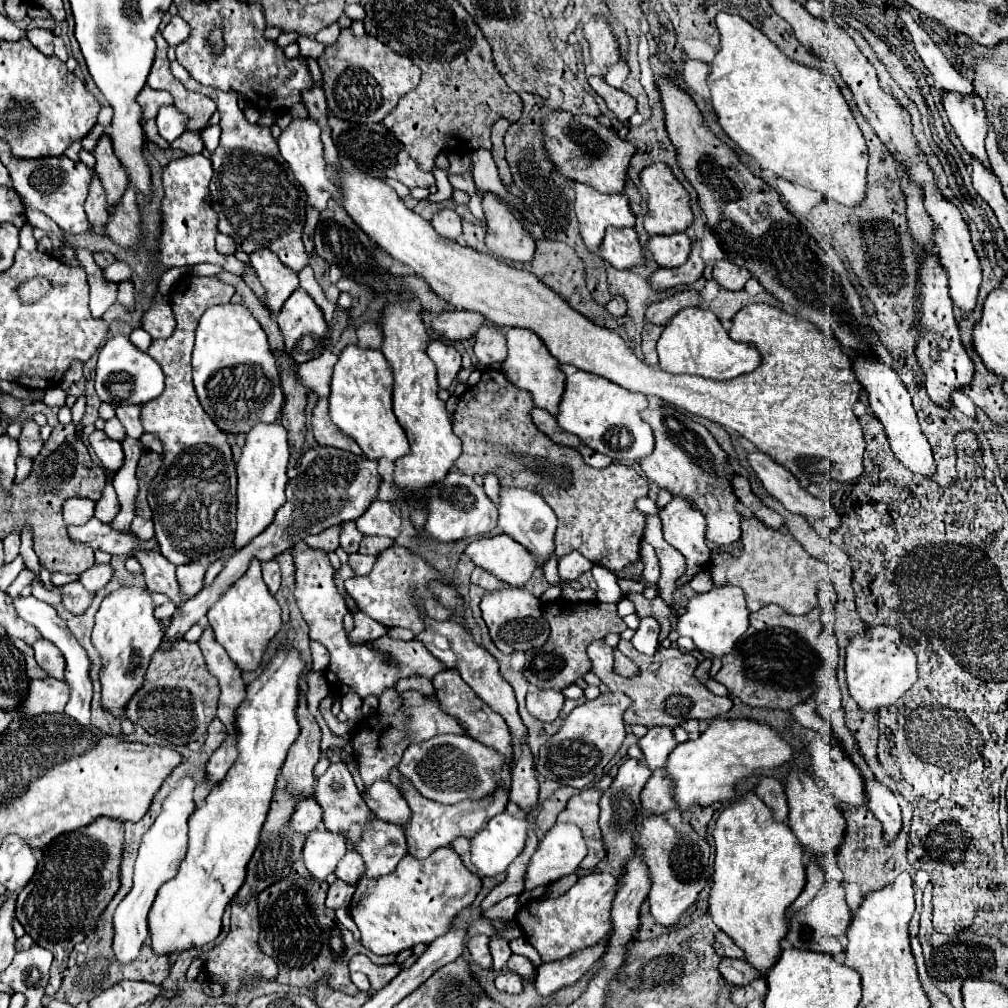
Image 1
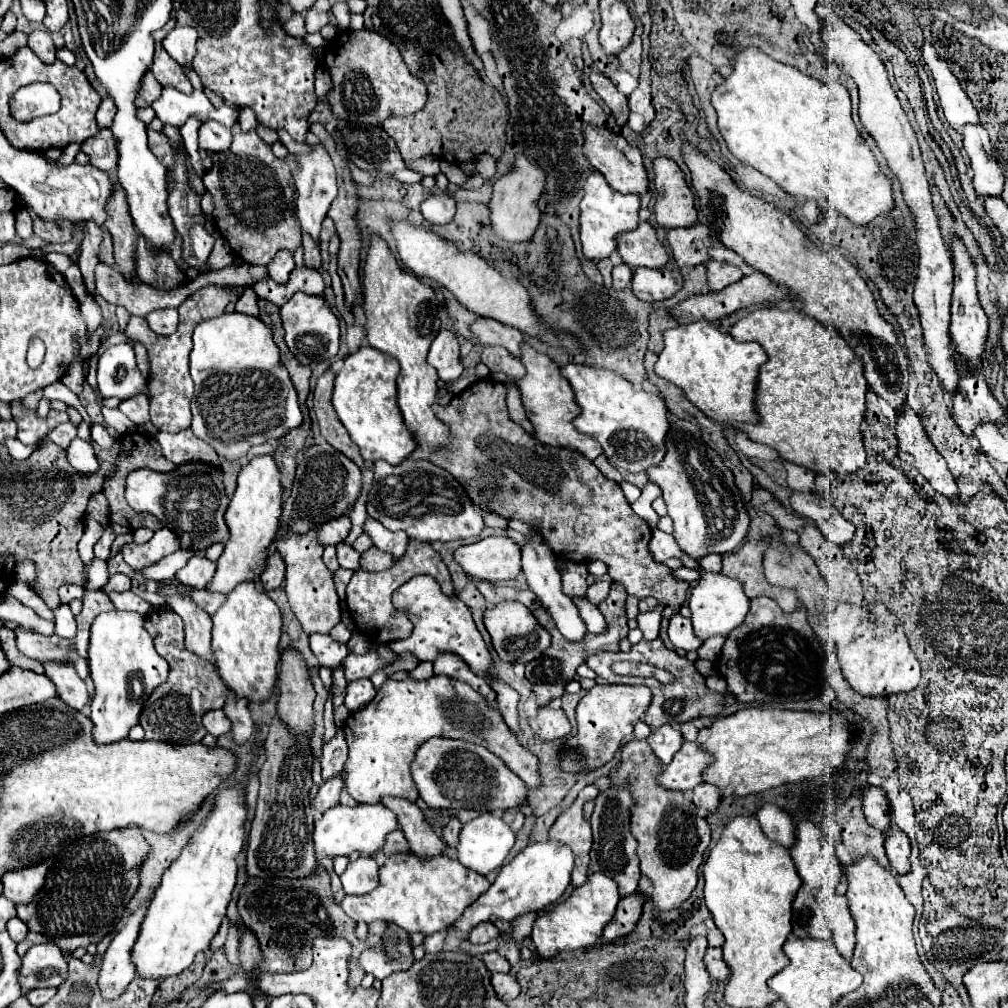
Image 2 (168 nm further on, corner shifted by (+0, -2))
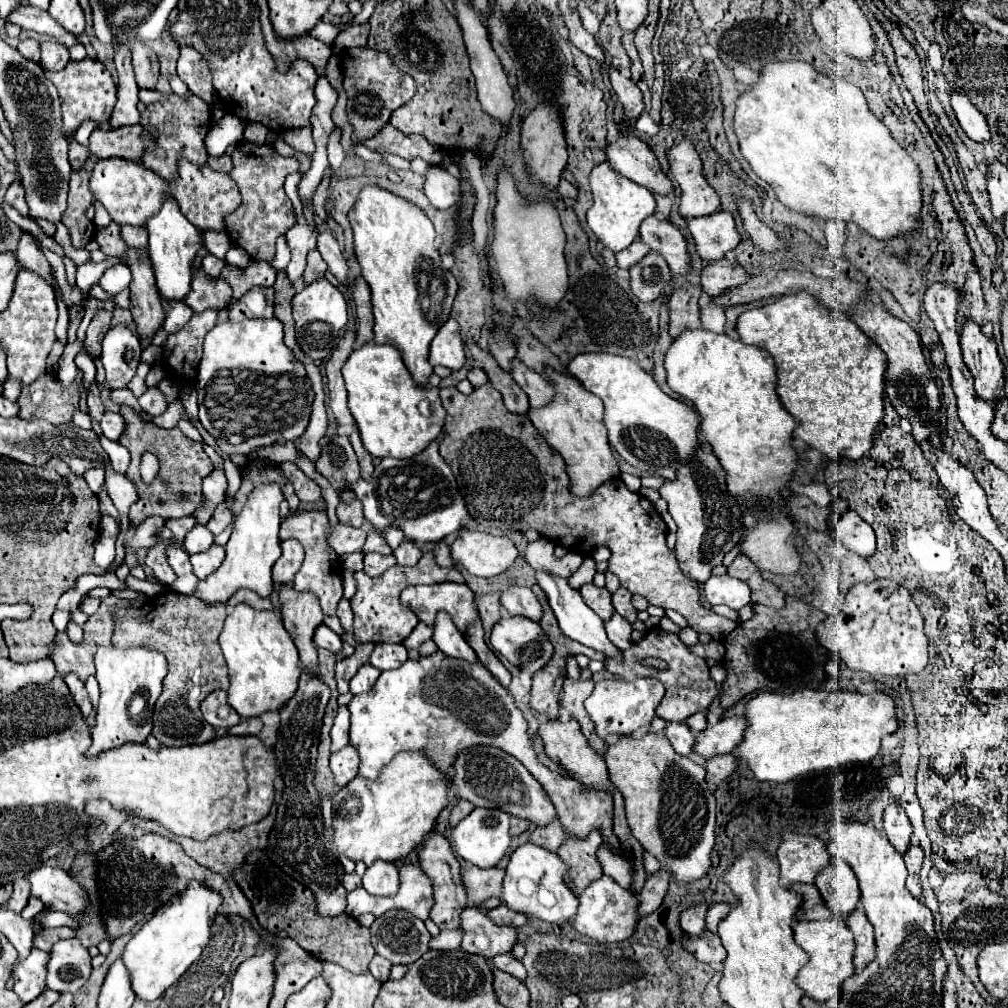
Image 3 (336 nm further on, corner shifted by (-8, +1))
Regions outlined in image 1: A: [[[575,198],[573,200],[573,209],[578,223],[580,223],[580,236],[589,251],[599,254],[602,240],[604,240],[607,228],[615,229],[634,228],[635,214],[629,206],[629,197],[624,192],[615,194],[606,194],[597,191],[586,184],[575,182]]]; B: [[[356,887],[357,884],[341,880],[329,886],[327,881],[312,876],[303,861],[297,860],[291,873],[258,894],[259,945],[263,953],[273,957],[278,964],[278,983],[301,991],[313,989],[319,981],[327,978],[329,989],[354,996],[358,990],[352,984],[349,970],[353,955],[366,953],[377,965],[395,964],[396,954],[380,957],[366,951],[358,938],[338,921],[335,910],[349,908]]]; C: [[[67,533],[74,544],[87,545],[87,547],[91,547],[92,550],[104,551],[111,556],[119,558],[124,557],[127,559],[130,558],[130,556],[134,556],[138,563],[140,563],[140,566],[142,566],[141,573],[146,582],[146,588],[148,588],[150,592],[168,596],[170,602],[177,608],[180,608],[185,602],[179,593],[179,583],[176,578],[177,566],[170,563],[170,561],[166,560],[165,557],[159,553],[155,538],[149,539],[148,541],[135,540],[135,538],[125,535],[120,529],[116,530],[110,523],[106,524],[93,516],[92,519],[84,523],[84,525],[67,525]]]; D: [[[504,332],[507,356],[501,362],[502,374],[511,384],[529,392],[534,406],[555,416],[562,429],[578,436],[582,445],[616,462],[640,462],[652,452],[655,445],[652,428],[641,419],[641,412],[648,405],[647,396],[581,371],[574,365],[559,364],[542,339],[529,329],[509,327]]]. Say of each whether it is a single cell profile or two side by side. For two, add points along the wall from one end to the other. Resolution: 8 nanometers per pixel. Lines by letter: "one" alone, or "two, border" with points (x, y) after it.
A: one
B: two, border (329, 886), (324, 903), (334, 910)
C: two, border (156, 548), (139, 547), (133, 555)
D: two, border (559, 364), (559, 370), (564, 375), (564, 387), (555, 415)

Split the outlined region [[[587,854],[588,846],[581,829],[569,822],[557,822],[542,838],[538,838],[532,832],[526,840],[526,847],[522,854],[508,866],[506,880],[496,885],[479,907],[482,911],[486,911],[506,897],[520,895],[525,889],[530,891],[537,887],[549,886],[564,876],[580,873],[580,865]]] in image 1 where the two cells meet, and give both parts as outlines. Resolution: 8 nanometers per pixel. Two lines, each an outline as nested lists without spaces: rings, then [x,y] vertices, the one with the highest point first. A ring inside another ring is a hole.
[[[557,822],[540,838],[537,851],[534,856],[531,856],[525,876],[525,889],[530,891],[537,887],[549,886],[564,876],[580,873],[580,865],[587,854],[588,846],[581,829],[569,822]]]
[[[535,833],[529,834],[524,851],[508,866],[506,880],[496,885],[482,901],[482,904],[479,906],[482,911],[494,907],[496,903],[506,899],[506,897],[520,895],[520,893],[525,891],[526,872],[531,856],[534,856],[534,853],[537,851],[539,840],[540,838]]]

